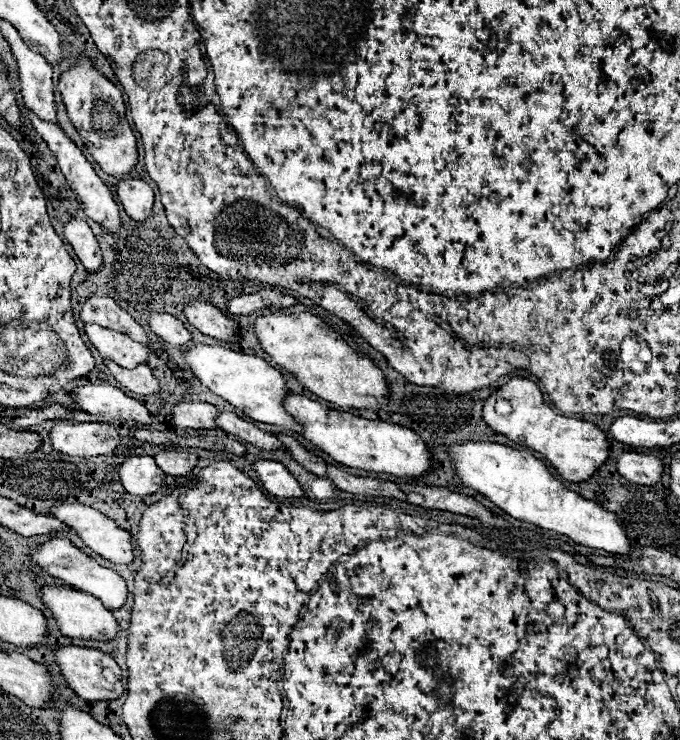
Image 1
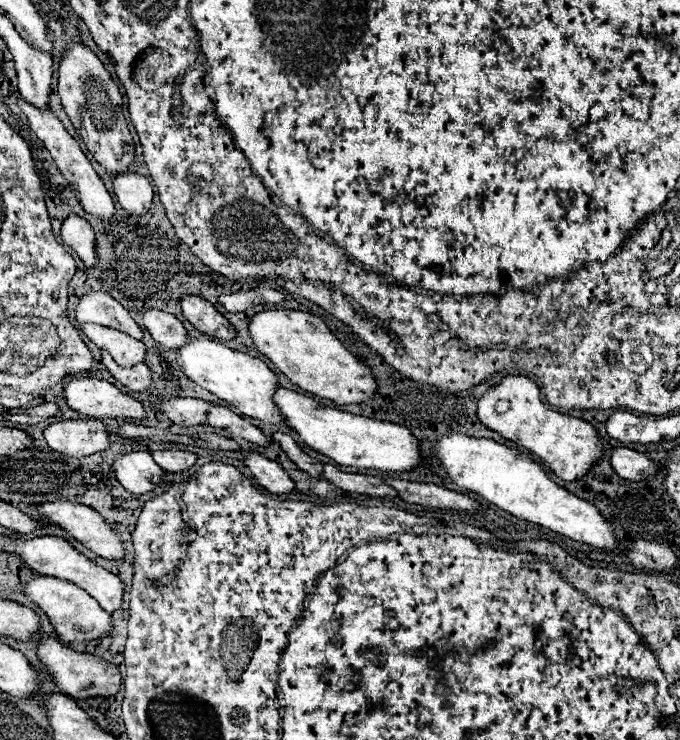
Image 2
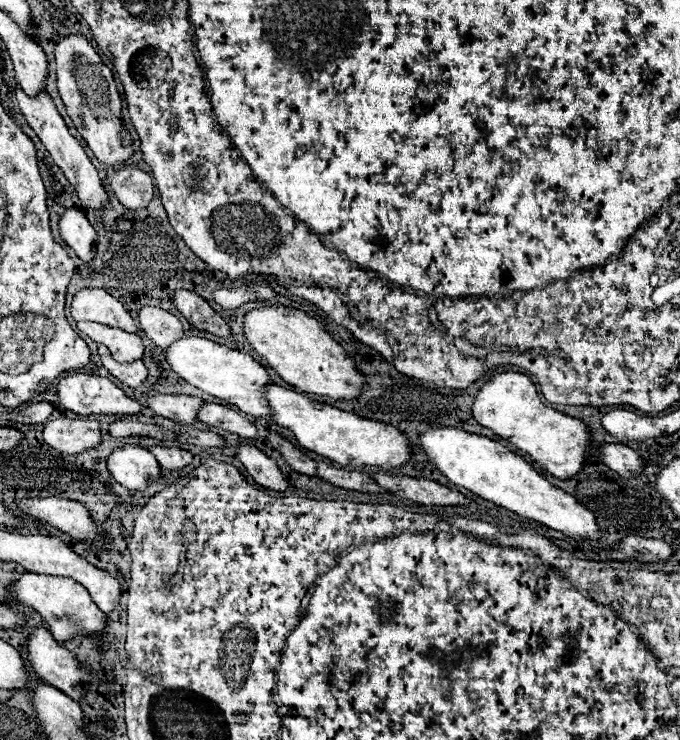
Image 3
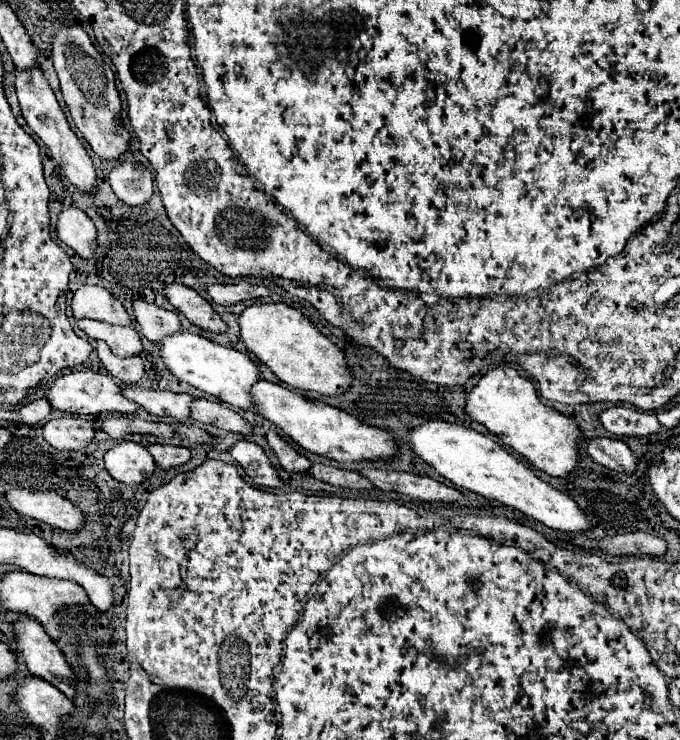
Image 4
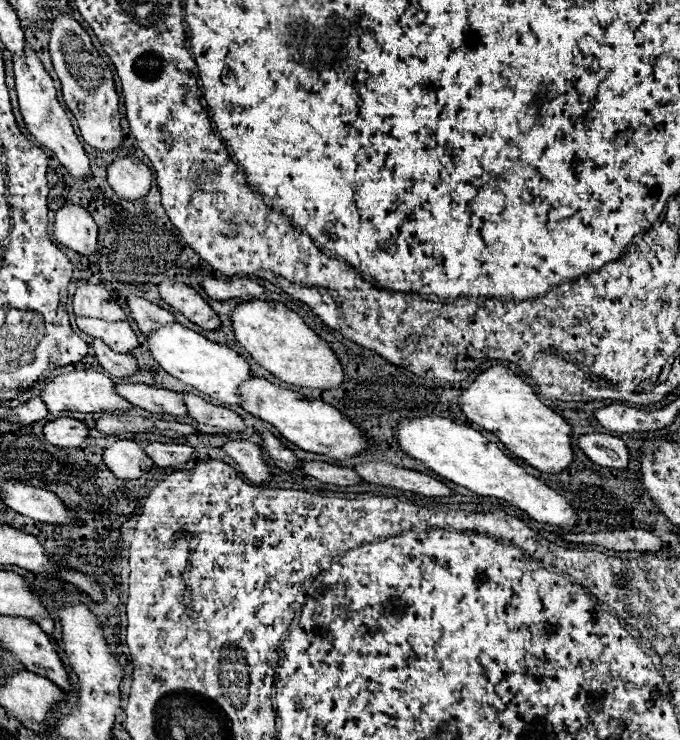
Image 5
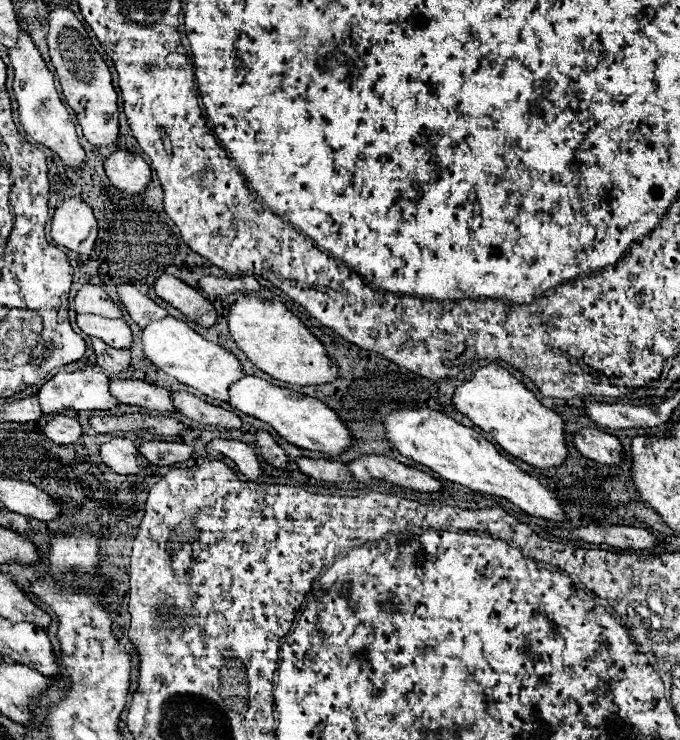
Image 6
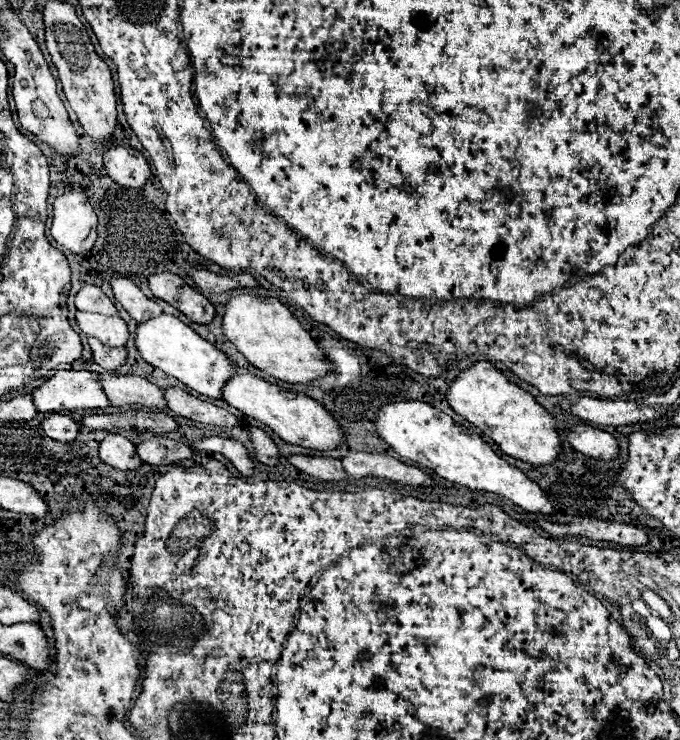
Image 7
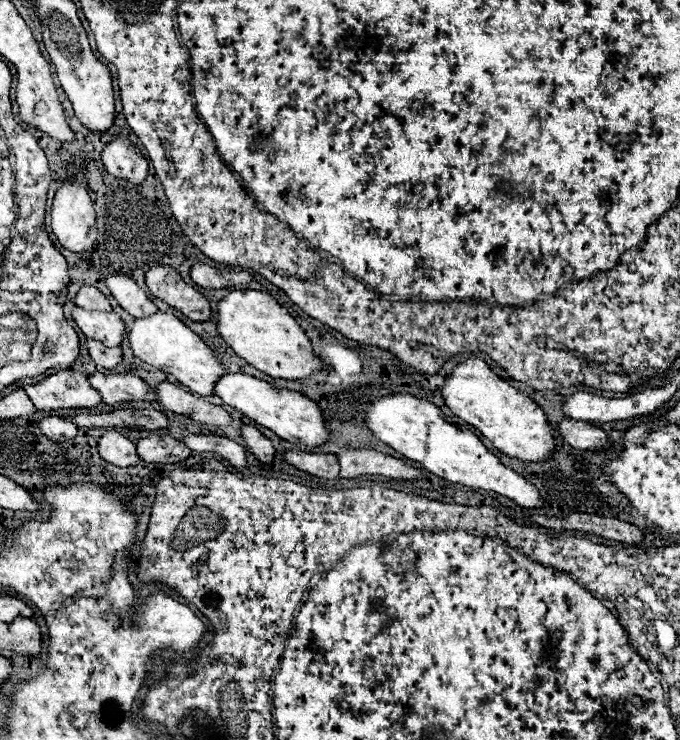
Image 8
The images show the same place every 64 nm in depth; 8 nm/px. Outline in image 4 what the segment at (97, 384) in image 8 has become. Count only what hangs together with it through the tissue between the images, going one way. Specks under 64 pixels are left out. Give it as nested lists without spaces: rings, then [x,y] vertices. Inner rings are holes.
[[[130,386],[122,388],[122,394],[136,404],[140,404],[144,410],[156,416],[172,416],[178,420],[190,418],[190,402],[192,396],[188,394],[176,394],[168,390],[150,390],[150,388],[140,388],[140,386]]]

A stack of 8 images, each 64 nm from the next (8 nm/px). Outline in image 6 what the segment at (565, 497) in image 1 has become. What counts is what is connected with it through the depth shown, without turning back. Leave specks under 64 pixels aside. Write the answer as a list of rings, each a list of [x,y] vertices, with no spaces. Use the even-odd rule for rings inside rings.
[[[418,406],[392,410],[384,420],[384,430],[386,438],[402,456],[428,466],[430,470],[438,472],[444,480],[452,480],[474,492],[502,496],[532,516],[558,520],[558,522],[566,518],[558,498],[548,488],[544,488],[536,478],[528,476],[516,464],[506,460],[496,450],[496,446],[484,440],[474,428],[462,426],[450,416],[444,416],[442,412]]]

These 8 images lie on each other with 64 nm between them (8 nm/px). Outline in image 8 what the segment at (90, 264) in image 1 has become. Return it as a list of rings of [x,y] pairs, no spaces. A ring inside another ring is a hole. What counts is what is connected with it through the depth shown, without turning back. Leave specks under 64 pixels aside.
[[[64,184],[52,202],[52,230],[58,242],[72,252],[90,250],[96,242],[96,214],[82,186]]]

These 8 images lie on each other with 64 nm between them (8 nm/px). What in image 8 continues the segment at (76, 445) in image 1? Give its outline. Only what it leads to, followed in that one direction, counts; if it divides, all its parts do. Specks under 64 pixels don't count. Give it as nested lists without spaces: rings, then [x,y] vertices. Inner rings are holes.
[[[58,416],[42,418],[38,422],[38,428],[50,440],[70,440],[70,438],[74,438],[78,434],[78,426],[74,426],[70,420],[58,418]]]

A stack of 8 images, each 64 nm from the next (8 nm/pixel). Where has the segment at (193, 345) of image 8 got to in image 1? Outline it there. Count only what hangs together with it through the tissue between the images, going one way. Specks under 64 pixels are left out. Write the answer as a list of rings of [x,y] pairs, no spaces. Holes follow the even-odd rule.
[[[194,344],[190,350],[184,352],[184,360],[190,366],[192,374],[206,388],[210,388],[216,396],[228,400],[232,406],[240,408],[252,420],[258,420],[264,424],[274,424],[274,426],[284,426],[294,432],[302,432],[298,422],[294,422],[294,418],[290,418],[282,406],[282,398],[288,392],[282,374],[276,368],[272,368],[268,362],[264,362],[262,358],[240,354],[240,352],[228,350],[224,346]]]

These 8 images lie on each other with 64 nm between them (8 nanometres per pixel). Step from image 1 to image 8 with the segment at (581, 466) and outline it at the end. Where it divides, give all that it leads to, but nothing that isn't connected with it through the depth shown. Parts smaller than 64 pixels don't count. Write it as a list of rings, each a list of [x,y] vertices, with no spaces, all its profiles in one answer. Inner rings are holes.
[[[468,358],[460,362],[452,374],[446,376],[442,396],[446,406],[458,418],[478,428],[502,454],[526,462],[540,462],[550,458],[554,450],[554,438],[542,408],[524,392],[508,386],[502,378],[498,378],[498,374],[494,374],[484,360]]]

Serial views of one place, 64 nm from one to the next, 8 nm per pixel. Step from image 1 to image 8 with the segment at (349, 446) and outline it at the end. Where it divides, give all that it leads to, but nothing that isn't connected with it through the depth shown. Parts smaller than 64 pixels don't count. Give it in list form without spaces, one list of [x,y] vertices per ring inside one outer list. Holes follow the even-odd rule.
[[[234,372],[234,374],[220,376],[220,380],[214,386],[214,396],[222,398],[228,406],[240,410],[242,414],[256,420],[258,424],[262,424],[264,428],[272,430],[274,434],[278,434],[280,438],[284,438],[288,442],[302,442],[306,446],[320,446],[328,438],[328,428],[326,428],[324,418],[314,402],[302,398],[302,394],[274,388],[272,384],[258,380],[250,374]]]

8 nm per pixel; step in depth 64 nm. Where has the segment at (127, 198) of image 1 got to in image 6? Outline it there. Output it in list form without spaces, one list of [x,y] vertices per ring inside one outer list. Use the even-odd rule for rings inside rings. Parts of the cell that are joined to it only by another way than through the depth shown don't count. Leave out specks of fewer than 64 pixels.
[[[116,150],[110,154],[104,168],[110,182],[128,194],[140,194],[150,182],[150,166],[142,156],[128,150]]]

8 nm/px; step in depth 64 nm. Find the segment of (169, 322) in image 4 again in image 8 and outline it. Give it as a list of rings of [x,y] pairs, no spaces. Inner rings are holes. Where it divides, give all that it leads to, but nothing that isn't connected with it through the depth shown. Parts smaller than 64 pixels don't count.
[[[106,276],[104,278],[106,288],[112,292],[116,302],[130,312],[134,318],[146,316],[146,314],[156,314],[156,306],[152,300],[144,294],[144,290],[138,288],[138,284],[126,276]]]

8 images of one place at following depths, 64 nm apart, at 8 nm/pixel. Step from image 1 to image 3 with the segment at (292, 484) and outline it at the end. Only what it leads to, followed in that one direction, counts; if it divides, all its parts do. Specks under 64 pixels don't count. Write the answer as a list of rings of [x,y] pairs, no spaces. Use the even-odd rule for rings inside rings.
[[[240,444],[236,448],[236,458],[244,464],[244,468],[254,478],[256,484],[276,490],[276,492],[282,492],[288,488],[288,480],[282,476],[276,462],[268,458],[264,452],[260,452],[256,446]]]

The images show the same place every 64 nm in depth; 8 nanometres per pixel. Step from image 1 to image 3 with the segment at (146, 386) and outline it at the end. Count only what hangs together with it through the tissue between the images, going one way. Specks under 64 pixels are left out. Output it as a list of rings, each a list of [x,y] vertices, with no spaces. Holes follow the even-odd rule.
[[[98,344],[98,354],[102,358],[102,364],[104,368],[114,376],[118,378],[120,382],[124,382],[126,386],[130,388],[140,388],[140,384],[146,380],[146,366],[142,360],[134,360],[134,362],[116,362],[110,354],[110,350],[104,346],[104,344]]]

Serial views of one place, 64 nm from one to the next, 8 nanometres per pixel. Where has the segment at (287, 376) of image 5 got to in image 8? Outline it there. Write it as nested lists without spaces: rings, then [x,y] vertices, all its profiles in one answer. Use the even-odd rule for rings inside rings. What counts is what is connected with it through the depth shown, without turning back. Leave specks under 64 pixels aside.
[[[232,290],[218,300],[218,334],[226,344],[244,358],[250,366],[266,372],[272,378],[298,380],[322,370],[322,362],[314,356],[306,332],[296,320],[268,294],[258,290]]]

